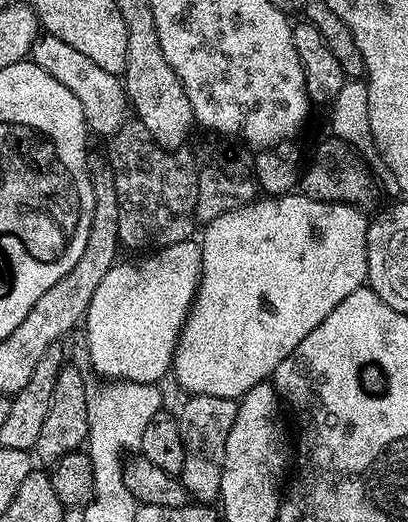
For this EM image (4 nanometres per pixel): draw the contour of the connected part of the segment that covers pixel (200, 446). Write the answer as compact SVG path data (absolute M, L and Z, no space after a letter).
M192 395L186 400L180 411L177 411L181 441L185 445L185 461L181 478L187 486L188 496L196 504L211 505L219 498L221 473L225 465L225 441L229 441L229 429L237 421L238 402L225 397Z

